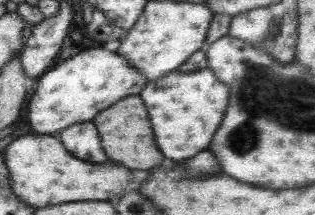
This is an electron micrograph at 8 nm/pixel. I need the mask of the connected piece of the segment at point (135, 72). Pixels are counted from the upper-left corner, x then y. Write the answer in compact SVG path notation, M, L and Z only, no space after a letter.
M102 46L85 49L74 55L70 60L57 62L53 68L45 72L33 85L33 94L28 101L28 119L32 130L39 134L58 136L60 132L77 123L94 121L100 113L132 94L143 92L148 84L144 73L138 70L127 58L117 51L104 50Z

